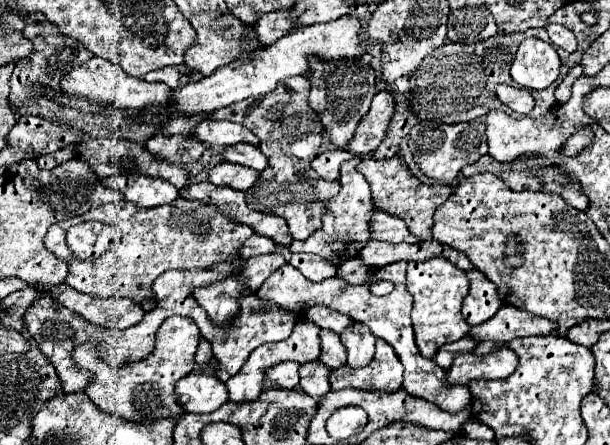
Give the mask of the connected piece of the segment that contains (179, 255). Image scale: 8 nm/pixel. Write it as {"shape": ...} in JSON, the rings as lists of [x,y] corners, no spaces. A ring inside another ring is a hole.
{"shape":[[[177,197],[173,203],[153,209],[139,209],[129,201],[95,207],[75,219],[51,225],[45,235],[45,247],[59,258],[72,260],[65,279],[71,289],[101,299],[129,297],[141,303],[145,299],[153,299],[151,285],[167,269],[205,269],[215,267],[225,259],[237,259],[239,247],[245,239],[249,239],[249,235],[253,235],[251,227],[229,221],[225,215],[217,213],[215,207]],[[89,219],[117,225],[121,229],[121,243],[117,247],[109,247],[99,261],[77,261],[66,244],[66,232],[73,225]]]}

